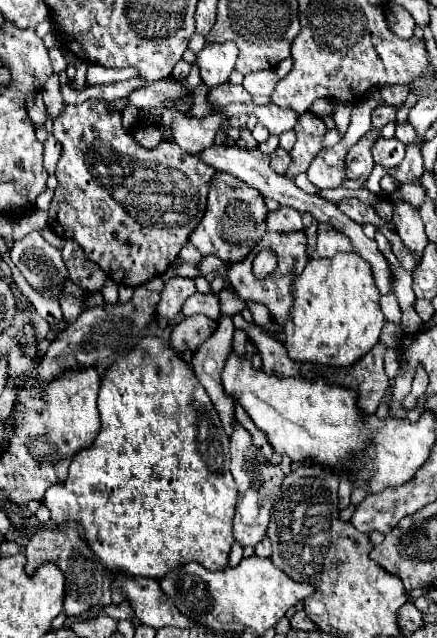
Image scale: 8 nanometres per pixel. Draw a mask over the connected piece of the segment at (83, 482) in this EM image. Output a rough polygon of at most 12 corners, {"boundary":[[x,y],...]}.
{"boundary":[[146,337],[42,499],[112,575],[228,565],[228,435]]}

